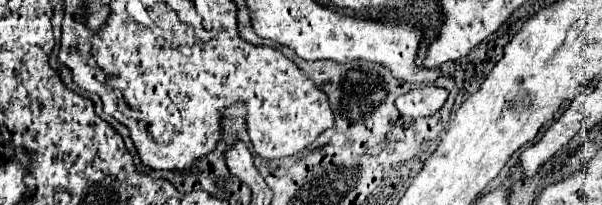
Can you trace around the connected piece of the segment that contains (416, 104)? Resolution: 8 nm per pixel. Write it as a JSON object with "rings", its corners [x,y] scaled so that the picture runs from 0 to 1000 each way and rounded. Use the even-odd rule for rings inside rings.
{"rings":[[[701,420],[701,429],[668,459],[664,478],[658,478],[654,507],[668,566],[701,576],[701,566],[724,556],[734,527],[734,507],[741,498],[741,478],[744,478],[744,449],[738,429]]]}

